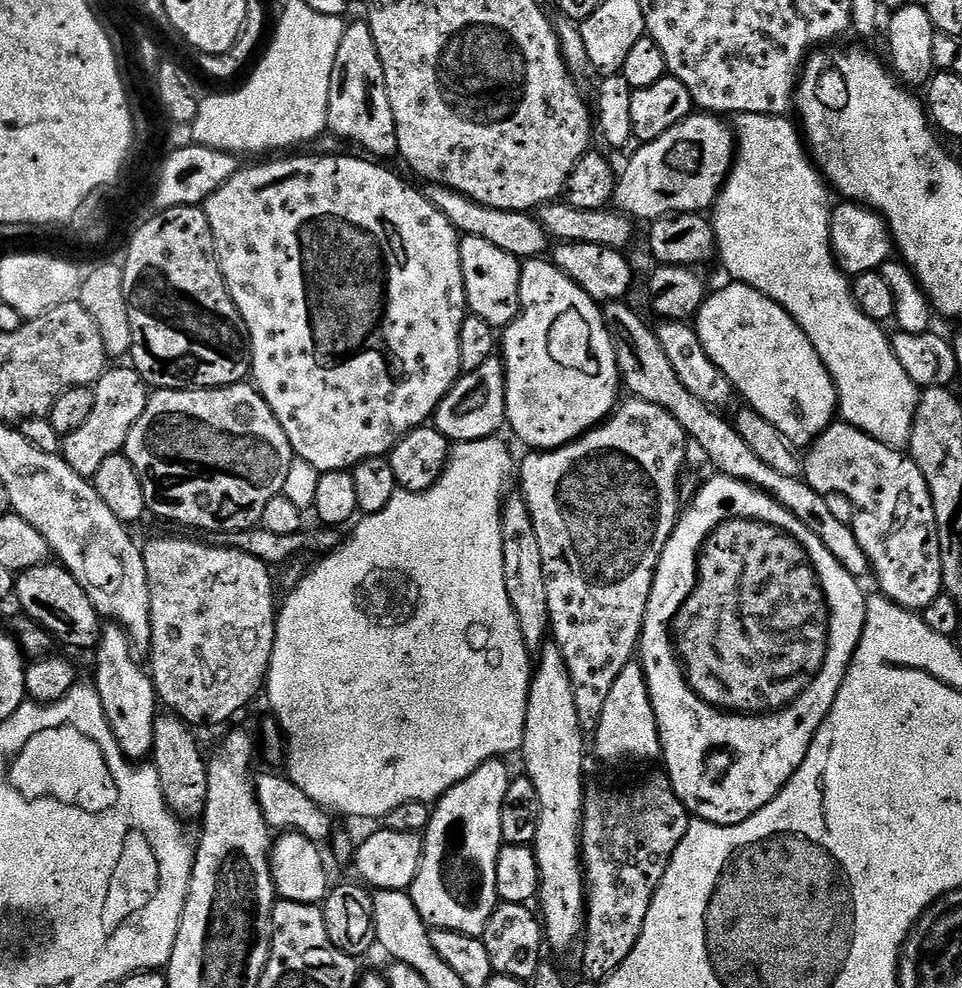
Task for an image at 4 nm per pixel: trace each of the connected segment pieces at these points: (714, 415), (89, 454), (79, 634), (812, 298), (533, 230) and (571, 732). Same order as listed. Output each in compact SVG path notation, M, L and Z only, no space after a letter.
M624 302L605 303L602 308L604 325L607 326L608 332L612 335L612 343L616 345L616 360L620 364L623 387L627 391L629 388L632 391L629 393L635 399L654 402L654 406L662 406L662 410L674 414L674 418L678 418L678 426L682 426L682 430L695 447L697 444L708 455L708 460L716 467L717 473L746 482L752 487L760 489L761 492L773 496L785 512L795 516L808 532L813 532L822 540L822 546L826 546L826 550L830 550L830 554L834 554L834 558L838 558L838 562L842 562L842 566L851 576L864 578L864 575L869 575L868 556L862 550L851 523L847 519L839 520L832 513L831 506L828 505L831 503L819 492L815 492L809 484L804 483L803 479L783 476L778 470L766 466L766 462L762 462L762 458L758 458L758 454L754 454L754 450L750 450L750 446L746 446L746 438L742 438L742 434L738 434L735 423L731 419L723 420L720 417L723 415L719 411L709 408L707 404L703 404L701 400L694 398L694 394L690 394L690 390L686 390L686 386L682 386L682 382L678 382L678 374L674 374L674 366L670 366L670 358L666 358L666 350L662 350L653 325L648 325L634 309L627 308L626 304Z
M109 367L94 385L92 394L94 406L90 410L90 418L86 418L86 422L82 422L78 430L63 437L62 455L65 462L80 476L95 478L98 474L98 466L102 466L106 458L123 453L126 438L134 422L142 418L142 410L146 410L149 395L149 385L145 384L135 368Z
M59 563L39 564L19 573L14 580L14 600L24 607L23 613L29 619L43 625L59 643L61 640L72 648L88 648L88 650L95 649L99 644L102 617L88 596L88 590Z
M746 112L735 117L734 163L710 209L718 260L720 256L735 283L748 284L763 296L769 296L796 319L836 383L839 415L874 439L892 448L903 449L912 437L918 403L917 386L906 370L902 370L902 362L892 355L889 333L884 333L880 329L883 327L857 306L849 277L841 272L832 257L830 203L824 197L825 183L810 163L805 149L804 152L800 149L797 125L784 119L788 118L764 116L761 112Z
M436 186L431 191L430 199L433 206L455 226L457 233L486 238L490 246L498 246L498 250L506 250L506 254L517 258L540 258L545 255L544 251L548 248L548 242L550 243L550 235L540 225L535 215L527 212L507 212L497 208L487 208L474 203L462 194L451 192L448 188Z
M555 642L545 643L534 664L532 684L528 688L528 709L524 727L523 771L534 782L540 799L540 821L538 834L534 841L534 851L540 871L540 891L538 893L539 911L546 929L546 944L549 949L557 948L564 952L572 942L581 937L586 919L586 889L584 870L580 855L580 813L584 810L584 740L586 734L578 722L578 709L574 707L574 686L570 686L570 670L562 658L562 650Z

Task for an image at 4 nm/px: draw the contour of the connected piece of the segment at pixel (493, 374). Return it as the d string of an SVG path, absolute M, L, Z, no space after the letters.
M493 358L482 362L478 370L464 372L446 398L436 407L434 426L450 442L487 440L495 437L500 427L505 427L508 415L506 382L503 359Z

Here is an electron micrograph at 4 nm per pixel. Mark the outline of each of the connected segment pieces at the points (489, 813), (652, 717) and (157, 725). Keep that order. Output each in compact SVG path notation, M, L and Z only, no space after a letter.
M503 759L488 760L462 782L458 782L445 796L435 801L432 820L423 833L424 857L412 883L410 895L418 914L433 929L445 928L467 936L483 937L486 922L498 903L496 895L496 867L498 854L504 844L502 838L502 802L506 798L510 773Z
M631 662L625 666L622 674L618 674L610 690L610 698L606 698L606 710L602 710L594 739L597 754L608 762L652 760L661 755L660 729L656 727L656 715L652 709L643 663Z
M157 715L154 722L154 742L152 743L151 763L160 776L164 800L181 821L199 821L207 806L208 763L200 753L200 744L188 732L189 729L175 715Z

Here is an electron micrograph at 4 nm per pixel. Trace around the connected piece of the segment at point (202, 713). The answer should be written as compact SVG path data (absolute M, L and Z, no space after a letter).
M152 540L142 548L146 562L146 578L150 586L150 618L152 619L152 668L150 675L156 686L157 697L165 709L171 710L185 725L224 724L231 716L236 716L256 695L261 695L268 679L268 667L272 661L274 638L276 637L276 618L278 615L278 596L272 593L272 576L269 565L237 548L226 548L215 542L203 544L200 540Z

